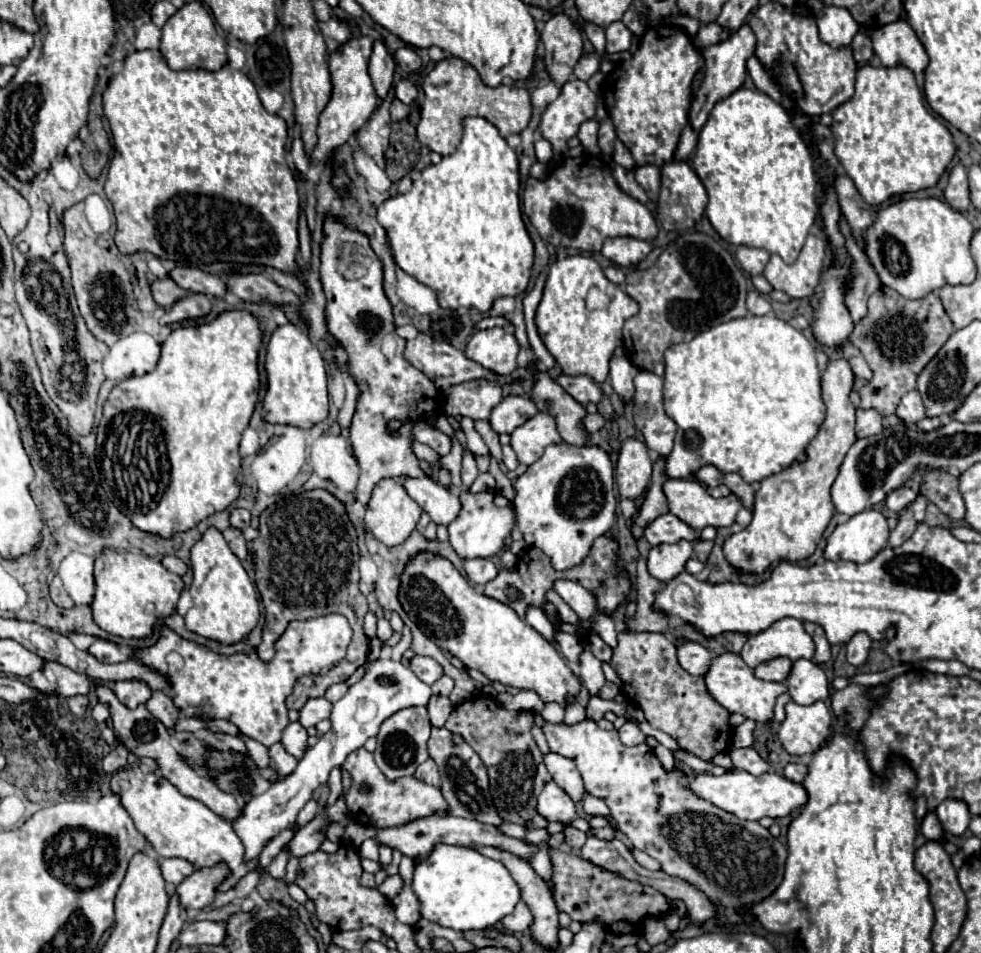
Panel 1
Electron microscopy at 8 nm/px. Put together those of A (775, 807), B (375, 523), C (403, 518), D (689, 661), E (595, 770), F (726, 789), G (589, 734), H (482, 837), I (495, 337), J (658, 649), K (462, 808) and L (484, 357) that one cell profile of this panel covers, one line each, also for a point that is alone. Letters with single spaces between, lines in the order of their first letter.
A F
B C
D
E G
H
I L
J
K

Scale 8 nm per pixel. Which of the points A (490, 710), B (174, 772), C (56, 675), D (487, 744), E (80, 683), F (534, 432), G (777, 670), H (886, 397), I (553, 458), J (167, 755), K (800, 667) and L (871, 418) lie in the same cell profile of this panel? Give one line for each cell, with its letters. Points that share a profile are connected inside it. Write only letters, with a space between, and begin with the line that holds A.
A D
B J
C E
F
G
H
I
K
L

